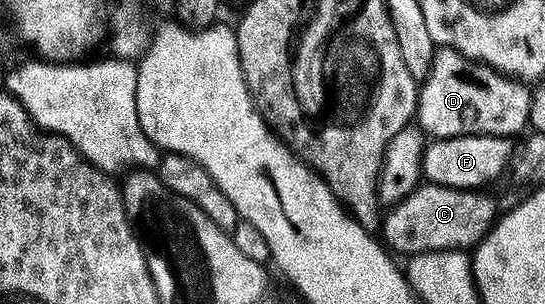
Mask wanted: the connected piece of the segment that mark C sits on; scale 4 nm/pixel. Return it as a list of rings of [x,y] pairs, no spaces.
[[[430,182],[420,183],[419,187],[414,188],[404,200],[386,209],[381,220],[382,243],[392,253],[400,252],[403,258],[410,258],[422,252],[458,252],[474,249],[476,244],[483,241],[484,236],[497,219],[495,200],[491,196],[486,196],[485,193],[486,191],[483,190],[450,188]]]

